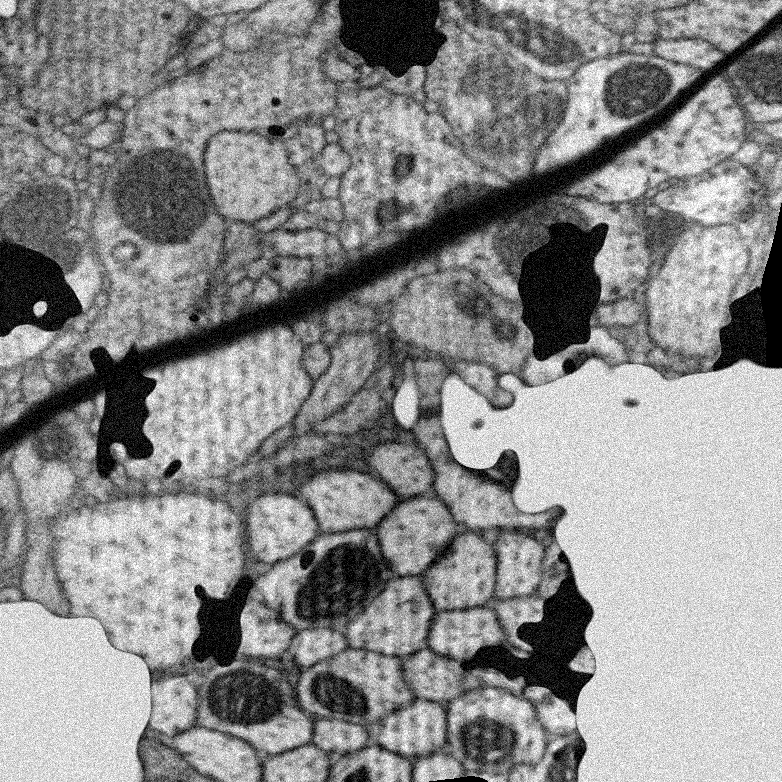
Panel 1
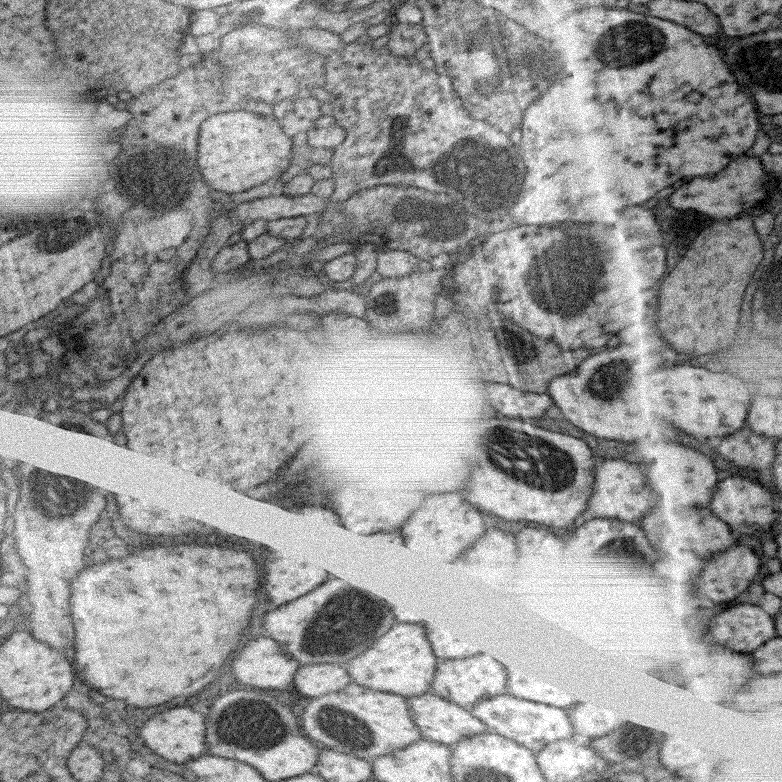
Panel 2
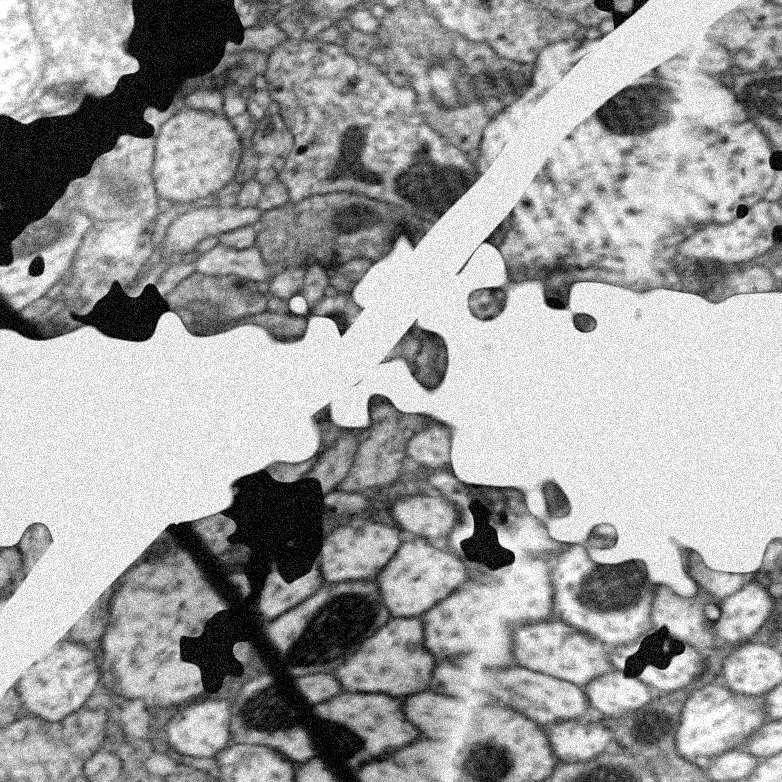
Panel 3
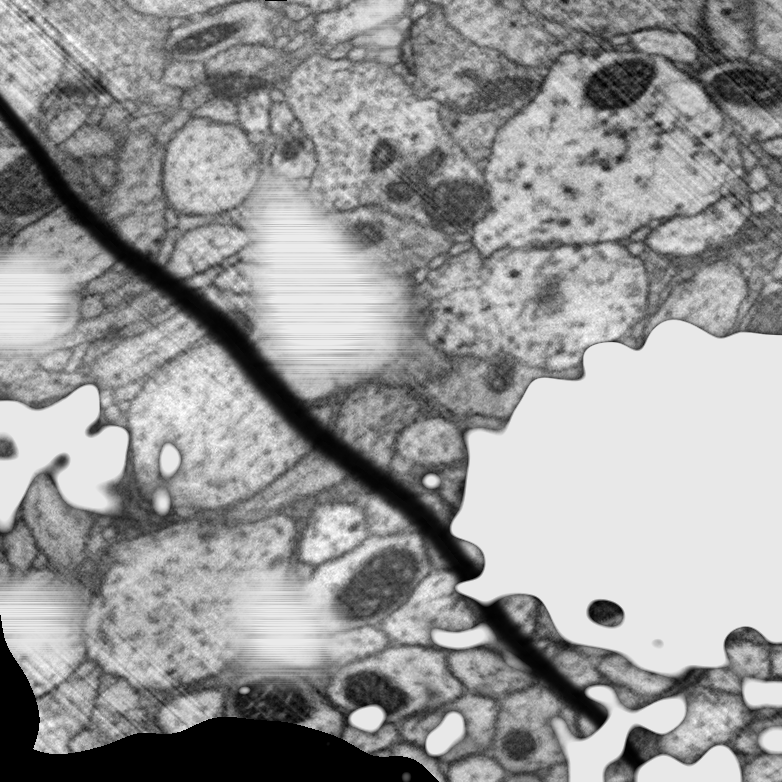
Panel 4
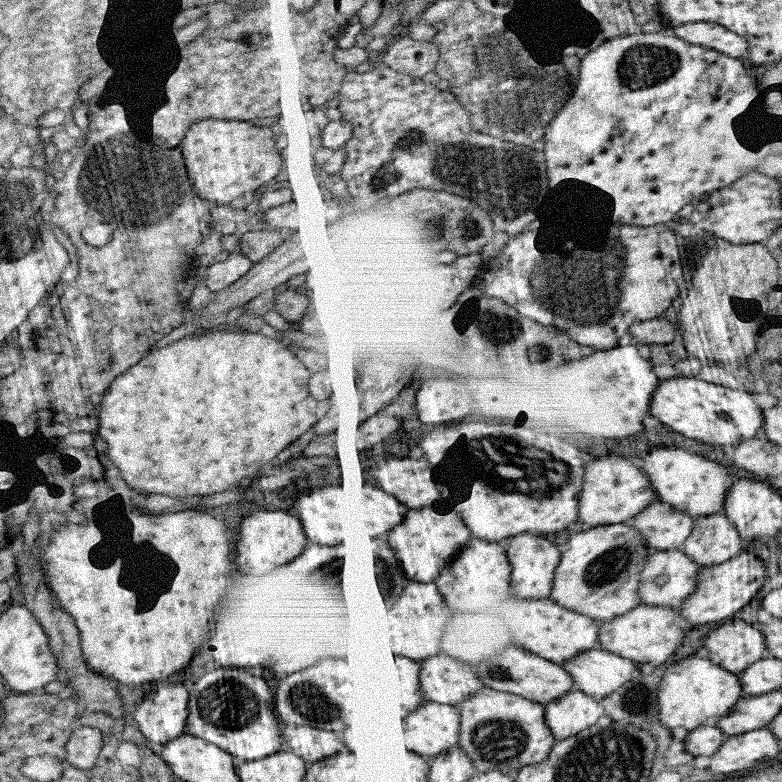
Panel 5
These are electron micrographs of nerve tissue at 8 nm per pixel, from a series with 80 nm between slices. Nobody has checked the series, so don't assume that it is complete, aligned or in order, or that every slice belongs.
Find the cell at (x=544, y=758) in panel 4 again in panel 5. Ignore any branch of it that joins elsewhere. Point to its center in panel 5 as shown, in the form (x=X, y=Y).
(x=499, y=730)

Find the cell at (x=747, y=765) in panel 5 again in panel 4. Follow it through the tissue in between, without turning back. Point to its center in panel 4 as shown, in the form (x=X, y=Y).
(x=781, y=764)

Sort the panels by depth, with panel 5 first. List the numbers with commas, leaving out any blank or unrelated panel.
5, 1, 2, 3, 4

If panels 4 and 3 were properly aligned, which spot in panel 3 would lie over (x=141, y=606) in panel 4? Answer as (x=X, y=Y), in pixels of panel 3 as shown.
(x=160, y=628)

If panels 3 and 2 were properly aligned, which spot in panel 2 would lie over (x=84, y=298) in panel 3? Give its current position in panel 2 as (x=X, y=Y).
(x=135, y=285)

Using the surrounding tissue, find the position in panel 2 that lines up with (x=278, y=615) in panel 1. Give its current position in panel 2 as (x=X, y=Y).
(x=282, y=647)

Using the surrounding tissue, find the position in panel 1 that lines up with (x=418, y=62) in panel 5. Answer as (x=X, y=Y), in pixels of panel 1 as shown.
(x=411, y=84)

